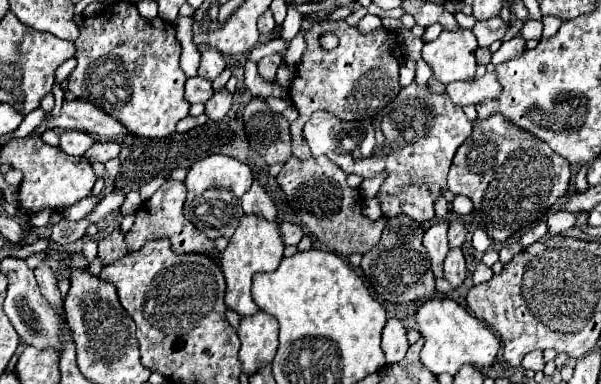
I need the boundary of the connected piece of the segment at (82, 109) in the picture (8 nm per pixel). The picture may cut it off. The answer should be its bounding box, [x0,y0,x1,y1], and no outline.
[35,100,127,136]

